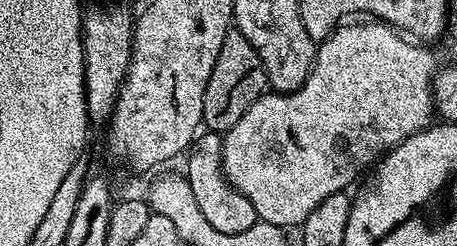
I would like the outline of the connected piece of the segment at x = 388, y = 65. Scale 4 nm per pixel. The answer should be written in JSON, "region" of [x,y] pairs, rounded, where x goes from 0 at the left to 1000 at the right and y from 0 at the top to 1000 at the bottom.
{"region":[[[821,77],[790,85],[796,85],[790,102],[746,98],[726,122],[726,138],[711,167],[698,171],[691,203],[691,252],[683,264],[678,305],[670,321],[670,337],[661,337],[661,354],[652,354],[639,378],[580,370],[560,407],[556,435],[547,435],[547,451],[538,451],[538,467],[530,467],[530,484],[521,484],[521,500],[512,500],[512,516],[503,516],[503,533],[488,545],[486,663],[490,667],[490,711],[514,768],[530,776],[530,793],[538,793],[538,809],[547,809],[547,825],[556,825],[556,858],[567,894],[615,923],[663,919],[678,858],[687,858],[687,841],[696,841],[696,825],[705,825],[705,809],[716,809],[733,785],[755,780],[764,764],[761,748],[794,687],[799,695],[812,691],[823,659],[834,650],[840,626],[862,606],[871,581],[880,581],[897,549],[934,524],[939,508],[947,504],[945,321],[958,293],[958,260],[954,264],[952,224],[937,203],[943,195],[934,179],[912,175],[908,163],[895,159],[886,138],[860,118],[842,89]]]}

